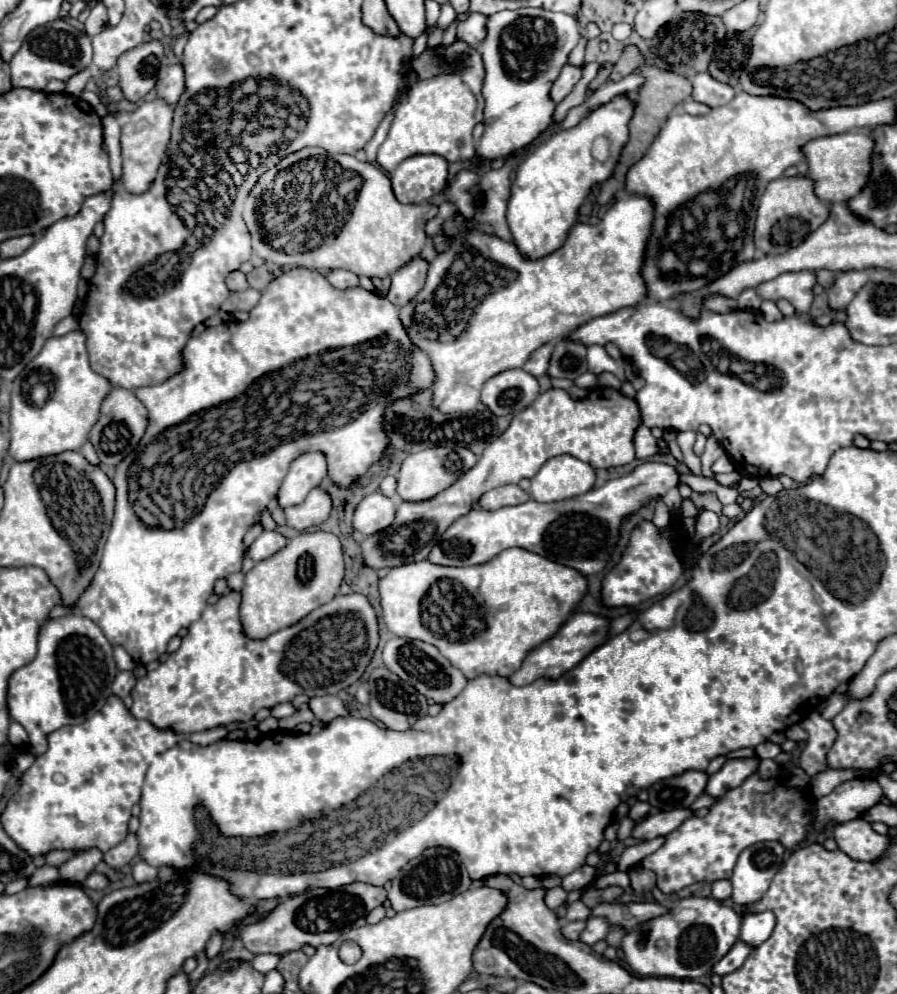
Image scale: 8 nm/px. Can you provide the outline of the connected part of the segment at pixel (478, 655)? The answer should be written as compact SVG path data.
M520 547L504 549L488 563L472 567L442 567L430 561L408 563L390 569L390 573L380 579L382 619L388 631L396 637L420 639L438 647L466 679L476 679L478 675L510 675L530 647L538 647L542 639L550 639L550 635L558 631L584 593L586 579L582 573Z

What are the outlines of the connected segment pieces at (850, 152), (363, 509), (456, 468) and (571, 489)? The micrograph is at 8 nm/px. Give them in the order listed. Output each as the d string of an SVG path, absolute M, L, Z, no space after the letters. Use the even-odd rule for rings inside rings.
M848 131L838 135L816 137L802 145L804 161L808 163L806 177L814 183L814 193L820 201L828 203L846 203L862 191L862 183L866 183L866 175L870 173L870 151L874 147L874 139L870 139L864 131Z
M370 493L366 495L356 511L354 511L354 529L360 531L362 535L372 535L382 531L382 527L388 527L394 521L394 511L396 505L392 499L384 497L382 493Z
M430 447L424 451L418 451L414 455L408 455L402 463L402 469L398 473L398 495L404 501L418 501L418 499L430 499L430 495L436 495L438 491L444 491L452 483L458 481L458 477L474 467L476 455L466 447Z
M556 455L530 479L530 497L542 503L562 501L590 491L594 479L596 473L588 463L572 455Z

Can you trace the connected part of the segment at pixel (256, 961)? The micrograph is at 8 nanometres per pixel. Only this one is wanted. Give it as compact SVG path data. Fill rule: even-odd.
M276 953L254 955L254 957L250 959L250 965L252 965L256 971L260 971L260 973L268 973L268 971L276 969L276 965L280 963L280 959L282 959L282 957L284 957L284 953L282 953L282 955L276 955Z

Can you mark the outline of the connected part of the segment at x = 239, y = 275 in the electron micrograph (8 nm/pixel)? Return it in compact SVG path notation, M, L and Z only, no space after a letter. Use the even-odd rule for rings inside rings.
M232 271L226 277L226 283L228 283L230 291L244 291L244 289L248 289L248 281L246 281L246 275L242 271Z

